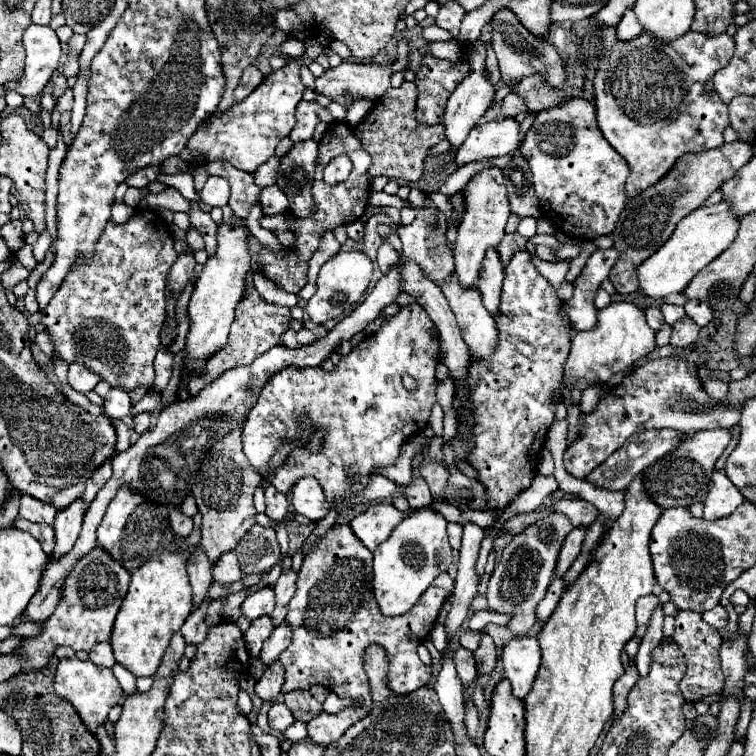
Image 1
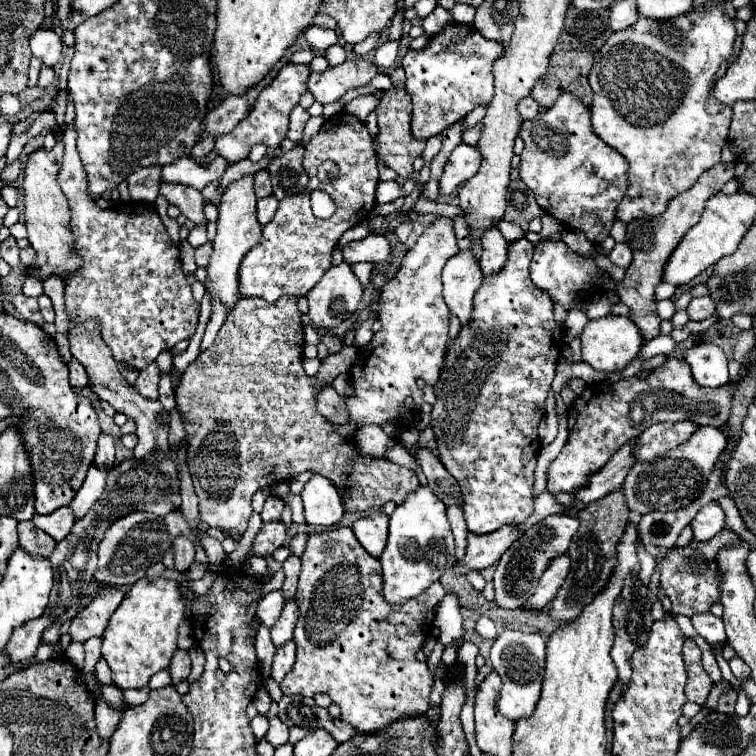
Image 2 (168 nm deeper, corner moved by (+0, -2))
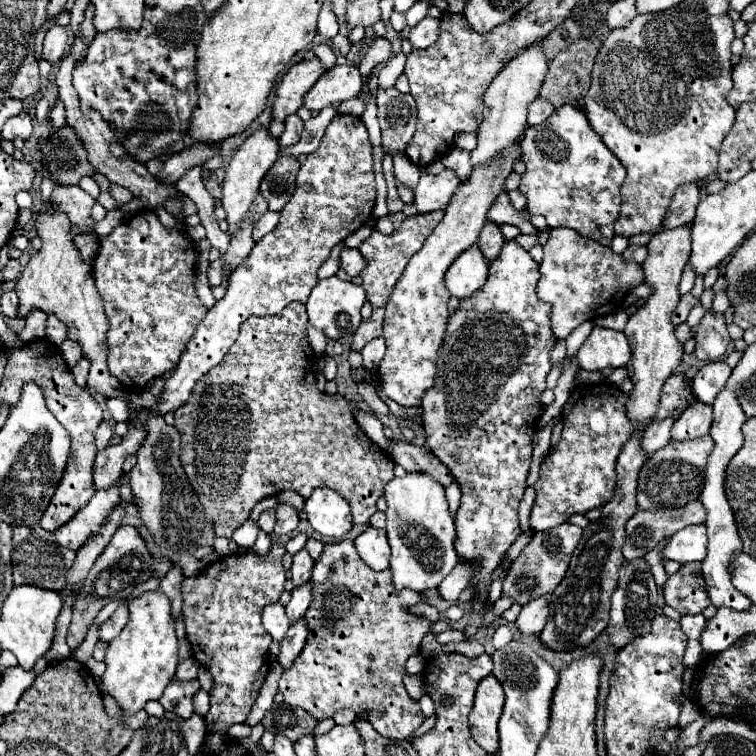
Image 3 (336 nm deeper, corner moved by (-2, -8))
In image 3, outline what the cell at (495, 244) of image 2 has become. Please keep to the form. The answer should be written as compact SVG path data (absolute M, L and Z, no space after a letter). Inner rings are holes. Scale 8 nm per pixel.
M487 220L481 234L479 234L479 242L477 242L477 246L481 248L487 262L493 262L499 256L499 250L503 246L503 242L505 242L505 238L503 238L499 226L495 222Z

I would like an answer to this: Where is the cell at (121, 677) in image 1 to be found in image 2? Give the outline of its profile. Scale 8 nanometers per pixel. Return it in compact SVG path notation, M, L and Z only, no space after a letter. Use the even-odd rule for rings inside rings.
M129 688L129 690L123 690L123 698L127 704L143 704L147 700L147 694L149 694L149 688Z

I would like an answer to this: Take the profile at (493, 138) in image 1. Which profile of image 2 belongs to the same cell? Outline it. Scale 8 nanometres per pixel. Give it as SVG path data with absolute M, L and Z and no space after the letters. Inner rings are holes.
M461 142L453 154L451 160L445 166L443 172L443 180L441 180L441 194L451 194L457 186L461 186L463 182L467 182L481 166L481 148L479 146L471 146Z

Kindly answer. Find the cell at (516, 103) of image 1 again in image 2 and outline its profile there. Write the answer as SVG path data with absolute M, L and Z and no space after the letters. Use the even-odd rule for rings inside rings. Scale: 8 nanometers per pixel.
M527 96L527 98L519 100L517 110L519 110L521 118L523 118L523 120L527 120L527 118L535 118L535 116L541 112L541 106L539 106L531 96Z

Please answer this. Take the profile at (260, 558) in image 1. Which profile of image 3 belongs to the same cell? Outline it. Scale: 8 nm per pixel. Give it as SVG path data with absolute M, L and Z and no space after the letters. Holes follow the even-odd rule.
M279 504L277 506L277 524L275 532L277 536L289 536L299 524L299 510L289 506L289 504Z

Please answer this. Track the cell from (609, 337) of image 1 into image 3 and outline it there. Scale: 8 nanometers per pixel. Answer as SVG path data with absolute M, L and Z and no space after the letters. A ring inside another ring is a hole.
M595 326L589 338L583 342L577 354L577 362L583 370L621 368L631 360L629 340L621 330L609 330Z

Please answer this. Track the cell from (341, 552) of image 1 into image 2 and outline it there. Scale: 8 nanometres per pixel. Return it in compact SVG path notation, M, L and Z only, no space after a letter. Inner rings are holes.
M341 526L329 532L309 534L307 548L301 556L301 576L295 598L299 606L299 620L293 634L297 660L293 670L283 678L281 692L301 696L315 696L317 692L327 694L341 708L345 722L359 732L375 732L395 718L427 712L435 682L429 666L419 662L415 652L423 646L433 628L433 610L445 596L445 588L435 582L435 586L429 586L419 598L407 602L407 606L387 606L381 586L379 560L363 550L351 528Z

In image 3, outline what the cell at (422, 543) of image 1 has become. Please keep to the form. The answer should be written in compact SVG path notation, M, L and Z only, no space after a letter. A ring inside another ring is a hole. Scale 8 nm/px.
M407 472L403 478L393 478L385 486L383 496L387 500L385 516L395 588L409 588L415 592L437 588L437 584L457 564L457 554L453 552L455 528L449 514L445 488L425 472Z

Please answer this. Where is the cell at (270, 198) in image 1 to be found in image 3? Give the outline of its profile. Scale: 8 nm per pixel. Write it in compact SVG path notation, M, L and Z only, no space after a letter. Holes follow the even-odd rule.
M265 212L257 222L255 222L255 228L253 228L253 238L255 240L261 240L265 234L269 234L279 222L279 212Z

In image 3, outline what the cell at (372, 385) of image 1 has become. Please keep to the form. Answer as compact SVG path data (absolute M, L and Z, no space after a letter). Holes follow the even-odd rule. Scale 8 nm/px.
M521 142L511 144L509 148L501 150L491 162L473 168L469 180L455 190L453 200L445 208L443 220L427 236L423 248L409 260L401 280L393 290L393 296L389 298L383 324L387 352L381 366L377 368L377 374L383 392L401 406L419 406L421 396L427 392L427 388L433 386L437 372L437 352L443 344L445 324L449 318L447 300L451 294L445 286L443 276L449 264L453 264L453 260L463 250L477 242L493 200L503 192L505 180L513 172L513 164L521 160L519 144Z

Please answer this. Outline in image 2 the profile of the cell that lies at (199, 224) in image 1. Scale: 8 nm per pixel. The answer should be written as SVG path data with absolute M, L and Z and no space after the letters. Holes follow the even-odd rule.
M161 184L159 194L165 196L169 200L169 204L175 204L187 220L191 220L195 224L207 224L207 218L203 214L203 196L199 190L179 186L179 184L175 184L175 186Z

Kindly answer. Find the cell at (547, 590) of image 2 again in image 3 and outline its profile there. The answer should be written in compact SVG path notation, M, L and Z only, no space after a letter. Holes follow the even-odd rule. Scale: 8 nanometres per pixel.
M531 600L529 604L523 606L515 626L521 632L521 636L535 636L541 634L543 626L547 620L547 600Z

